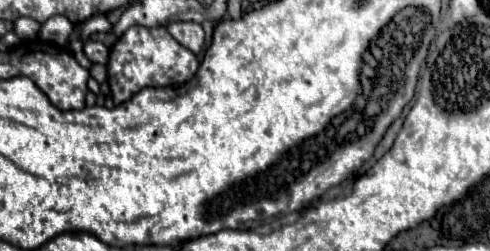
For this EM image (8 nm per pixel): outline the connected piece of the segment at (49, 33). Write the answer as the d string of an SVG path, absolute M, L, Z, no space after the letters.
M52 16L48 18L42 26L40 26L40 40L44 42L50 42L50 44L58 44L58 46L64 46L72 34L72 22L64 16Z

